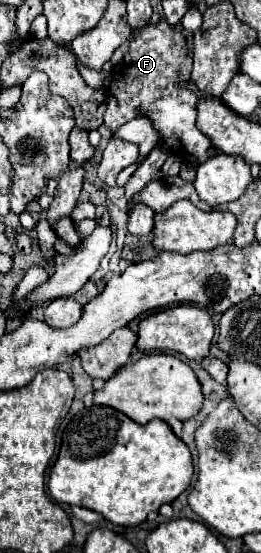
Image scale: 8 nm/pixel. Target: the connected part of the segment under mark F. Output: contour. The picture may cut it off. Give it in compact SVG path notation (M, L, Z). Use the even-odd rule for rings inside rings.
M164 18L158 24L136 30L130 40L128 52L112 70L104 124L112 130L146 112L146 116L154 122L154 128L158 128L164 146L188 164L200 166L210 158L208 150L212 142L196 128L196 94L190 92L186 84L182 84L188 82L190 70L192 32L184 30L180 24L168 24Z

